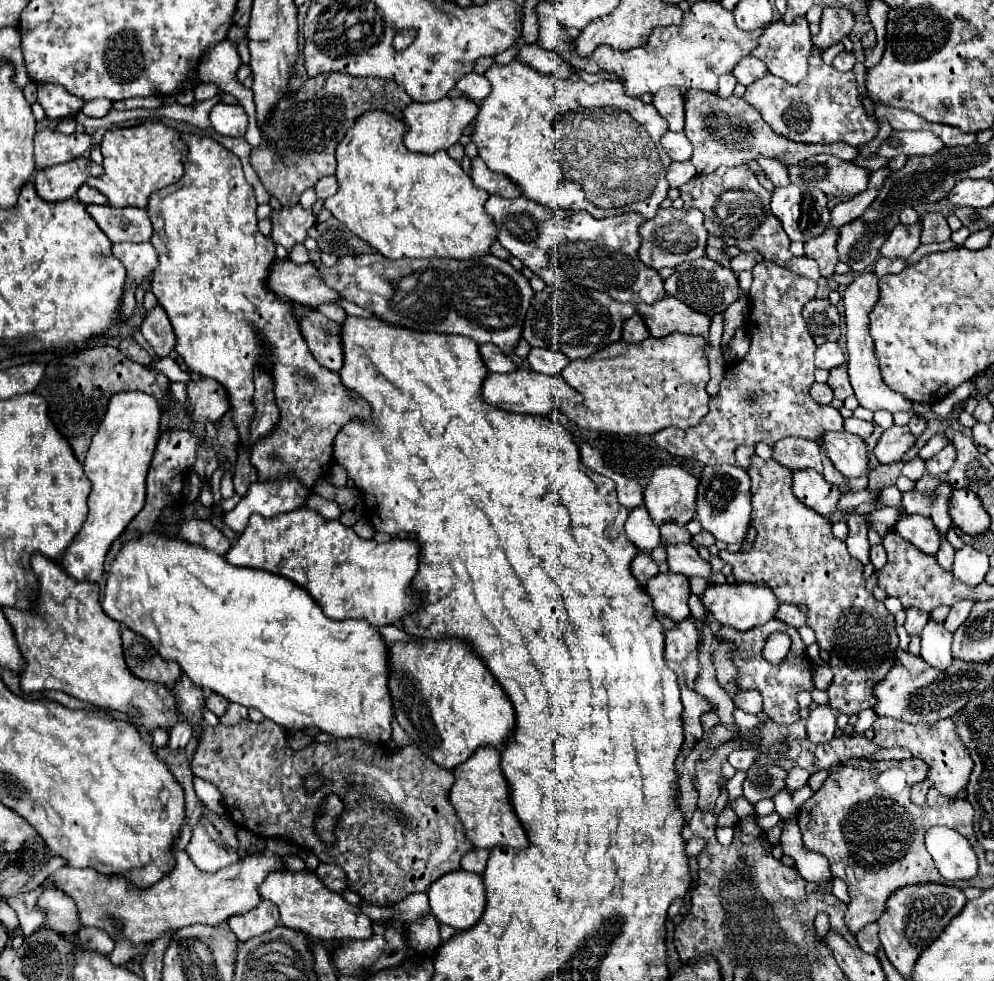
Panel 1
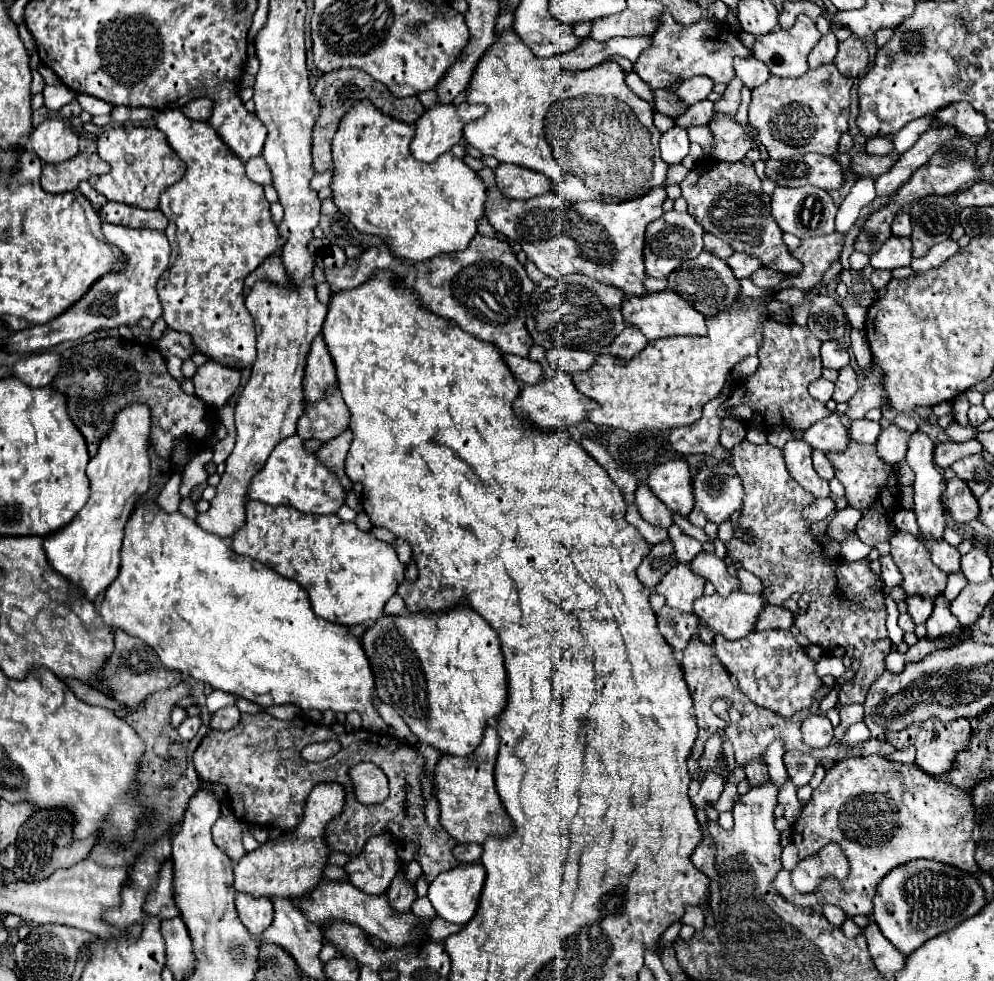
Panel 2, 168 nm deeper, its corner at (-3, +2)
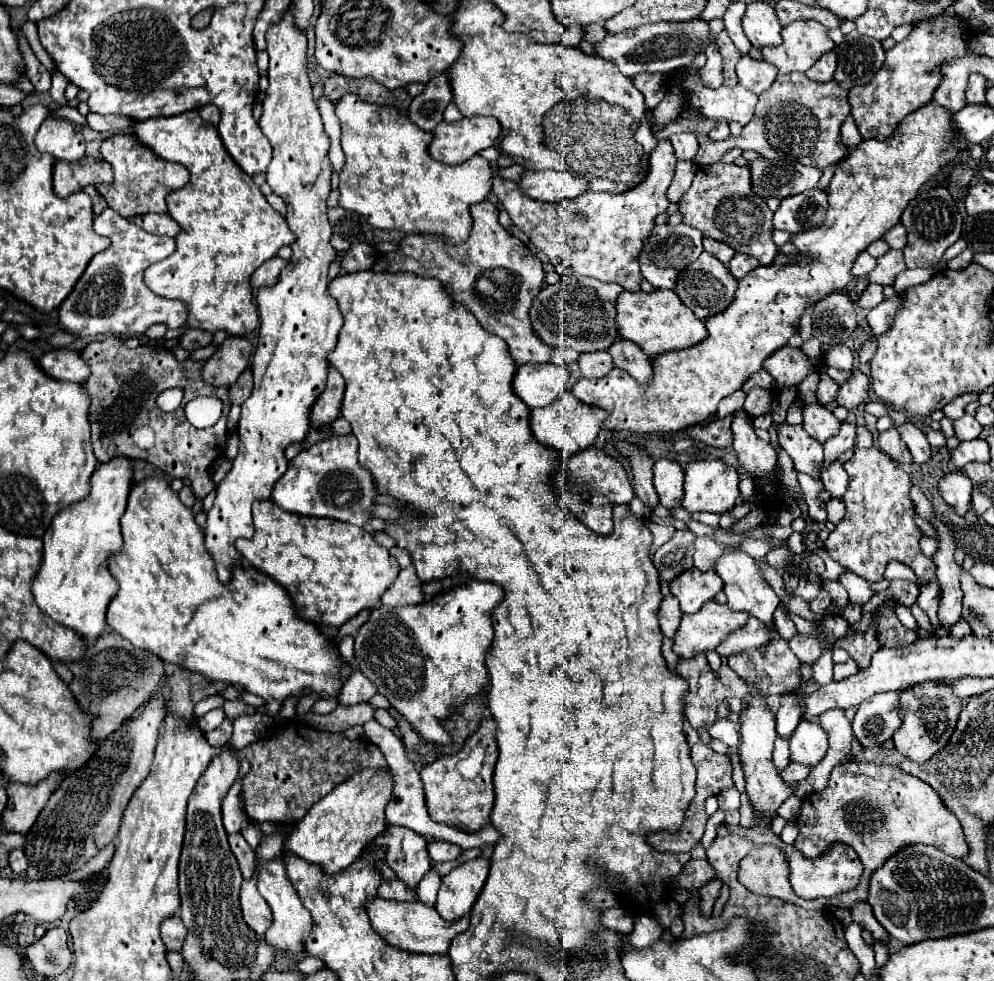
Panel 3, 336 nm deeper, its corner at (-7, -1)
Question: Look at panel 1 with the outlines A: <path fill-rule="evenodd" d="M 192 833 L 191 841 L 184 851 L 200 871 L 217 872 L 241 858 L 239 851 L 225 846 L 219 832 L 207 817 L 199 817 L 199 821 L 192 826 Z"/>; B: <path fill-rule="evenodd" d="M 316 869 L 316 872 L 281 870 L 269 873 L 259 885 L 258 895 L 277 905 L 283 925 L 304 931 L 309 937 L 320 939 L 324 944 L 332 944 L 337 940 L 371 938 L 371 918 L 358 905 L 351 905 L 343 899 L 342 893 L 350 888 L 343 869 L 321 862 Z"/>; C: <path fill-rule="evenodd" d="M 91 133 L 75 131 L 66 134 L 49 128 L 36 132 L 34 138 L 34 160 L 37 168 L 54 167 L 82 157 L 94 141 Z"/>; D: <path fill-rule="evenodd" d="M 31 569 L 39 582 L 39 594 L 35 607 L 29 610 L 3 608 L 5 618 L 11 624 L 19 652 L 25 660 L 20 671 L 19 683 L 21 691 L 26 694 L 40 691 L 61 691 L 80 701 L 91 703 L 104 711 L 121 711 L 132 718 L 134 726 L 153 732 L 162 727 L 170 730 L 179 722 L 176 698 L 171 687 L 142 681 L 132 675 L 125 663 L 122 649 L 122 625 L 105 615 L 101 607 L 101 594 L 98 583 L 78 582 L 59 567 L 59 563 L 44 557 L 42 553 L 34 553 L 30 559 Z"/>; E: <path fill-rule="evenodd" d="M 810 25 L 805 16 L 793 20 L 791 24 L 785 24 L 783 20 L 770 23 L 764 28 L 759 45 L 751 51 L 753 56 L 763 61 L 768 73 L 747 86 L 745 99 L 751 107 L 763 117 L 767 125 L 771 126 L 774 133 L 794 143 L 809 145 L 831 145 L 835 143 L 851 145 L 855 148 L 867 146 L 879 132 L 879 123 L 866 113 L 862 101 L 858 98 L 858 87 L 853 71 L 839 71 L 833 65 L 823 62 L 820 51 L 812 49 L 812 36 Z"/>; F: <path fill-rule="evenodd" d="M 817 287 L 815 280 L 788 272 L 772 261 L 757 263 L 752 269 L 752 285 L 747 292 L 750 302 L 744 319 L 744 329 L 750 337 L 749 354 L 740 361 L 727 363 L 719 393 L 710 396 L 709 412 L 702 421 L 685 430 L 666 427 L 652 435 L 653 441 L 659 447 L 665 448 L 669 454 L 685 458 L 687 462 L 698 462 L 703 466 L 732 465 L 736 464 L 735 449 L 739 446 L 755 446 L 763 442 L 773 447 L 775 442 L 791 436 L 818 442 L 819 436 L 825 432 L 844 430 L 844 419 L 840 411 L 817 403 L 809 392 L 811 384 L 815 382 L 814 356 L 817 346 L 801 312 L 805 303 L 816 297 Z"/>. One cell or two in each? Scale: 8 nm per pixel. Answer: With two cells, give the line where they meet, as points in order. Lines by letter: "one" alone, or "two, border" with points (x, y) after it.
A: one
B: two, border (316, 872), (316, 875), (329, 888), (341, 894)
C: one
D: one
E: two, border (812, 49), (808, 59), (807, 74), (796, 83), (791, 84), (779, 76), (768, 72)
F: one

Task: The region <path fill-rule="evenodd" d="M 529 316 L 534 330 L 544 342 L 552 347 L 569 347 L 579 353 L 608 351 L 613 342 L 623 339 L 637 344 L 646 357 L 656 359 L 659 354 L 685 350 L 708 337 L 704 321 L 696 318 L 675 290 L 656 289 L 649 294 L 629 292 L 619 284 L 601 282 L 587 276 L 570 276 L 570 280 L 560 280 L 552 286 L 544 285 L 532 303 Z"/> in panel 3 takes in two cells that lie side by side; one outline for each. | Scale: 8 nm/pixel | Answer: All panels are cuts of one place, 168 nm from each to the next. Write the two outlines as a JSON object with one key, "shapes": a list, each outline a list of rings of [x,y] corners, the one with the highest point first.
{"shapes":[[[[570,276],[570,280],[560,280],[552,286],[544,285],[529,311],[534,330],[538,336],[552,347],[569,347],[579,353],[608,351],[613,342],[621,339],[618,335],[615,318],[618,295],[624,291],[623,286],[615,283],[601,282],[587,276]]],[[[656,289],[649,294],[643,291],[629,292],[624,290],[618,295],[616,312],[615,324],[618,335],[623,340],[637,344],[641,348],[641,352],[650,359],[656,359],[659,354],[665,352],[685,350],[685,348],[699,344],[708,337],[708,330],[704,321],[696,318],[694,312],[680,300],[675,290]]]]}

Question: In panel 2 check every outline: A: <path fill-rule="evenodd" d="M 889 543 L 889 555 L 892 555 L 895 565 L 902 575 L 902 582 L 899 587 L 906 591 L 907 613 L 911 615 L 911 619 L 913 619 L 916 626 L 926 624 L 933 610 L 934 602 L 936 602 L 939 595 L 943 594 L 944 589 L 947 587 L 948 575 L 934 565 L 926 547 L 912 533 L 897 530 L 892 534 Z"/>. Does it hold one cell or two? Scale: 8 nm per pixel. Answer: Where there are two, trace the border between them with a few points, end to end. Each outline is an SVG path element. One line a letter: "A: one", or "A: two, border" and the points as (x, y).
A: two, border (907, 598), (911, 594), (920, 594), (933, 602)

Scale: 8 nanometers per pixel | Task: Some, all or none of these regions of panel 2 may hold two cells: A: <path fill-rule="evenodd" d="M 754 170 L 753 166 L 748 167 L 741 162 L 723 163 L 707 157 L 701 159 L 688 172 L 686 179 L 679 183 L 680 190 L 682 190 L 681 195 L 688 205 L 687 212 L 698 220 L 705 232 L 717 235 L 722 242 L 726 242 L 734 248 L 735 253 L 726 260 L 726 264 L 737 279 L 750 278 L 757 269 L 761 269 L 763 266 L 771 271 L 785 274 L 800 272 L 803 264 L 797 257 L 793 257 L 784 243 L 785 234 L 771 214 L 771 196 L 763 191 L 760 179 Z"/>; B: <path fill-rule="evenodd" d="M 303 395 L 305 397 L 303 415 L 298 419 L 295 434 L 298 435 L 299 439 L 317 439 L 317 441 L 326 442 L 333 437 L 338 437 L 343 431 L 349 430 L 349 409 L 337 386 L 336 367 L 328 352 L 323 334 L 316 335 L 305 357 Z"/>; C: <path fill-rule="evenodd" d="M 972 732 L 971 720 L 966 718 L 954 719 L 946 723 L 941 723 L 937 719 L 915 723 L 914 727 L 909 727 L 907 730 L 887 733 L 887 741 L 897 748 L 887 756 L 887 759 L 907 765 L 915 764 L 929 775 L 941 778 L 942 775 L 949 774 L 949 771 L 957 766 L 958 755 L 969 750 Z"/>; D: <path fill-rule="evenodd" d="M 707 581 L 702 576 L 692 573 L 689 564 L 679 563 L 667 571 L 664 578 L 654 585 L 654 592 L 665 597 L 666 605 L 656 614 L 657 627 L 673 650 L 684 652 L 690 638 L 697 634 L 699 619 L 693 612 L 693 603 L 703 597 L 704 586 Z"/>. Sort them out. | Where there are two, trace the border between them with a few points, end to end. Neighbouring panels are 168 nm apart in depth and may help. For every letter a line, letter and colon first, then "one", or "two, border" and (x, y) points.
A: two, border (735, 252), (742, 251), (752, 254), (763, 265)
B: two, border (336, 384), (329, 386), (317, 400), (305, 400)
C: two, border (897, 750), (910, 746), (914, 752), (915, 763)
D: two, border (665, 606), (672, 606), (675, 609), (692, 612)

